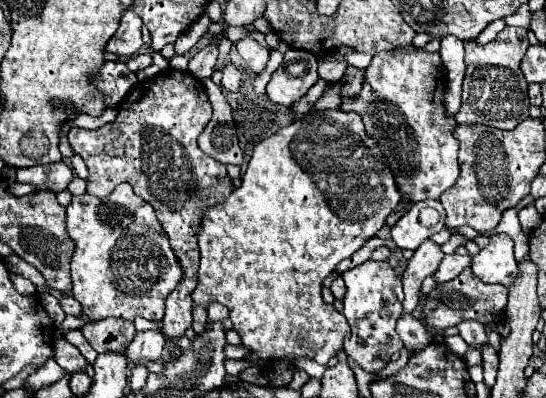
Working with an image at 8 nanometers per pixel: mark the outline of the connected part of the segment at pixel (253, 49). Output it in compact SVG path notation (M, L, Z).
M245 37L241 41L235 43L237 45L237 51L243 59L247 59L247 65L251 67L253 73L261 73L267 65L267 59L269 59L269 49L261 47L253 37Z

